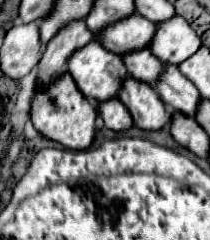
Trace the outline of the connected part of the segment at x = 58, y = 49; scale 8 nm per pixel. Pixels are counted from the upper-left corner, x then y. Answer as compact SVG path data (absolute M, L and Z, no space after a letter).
M73 21L63 27L47 45L43 59L37 65L37 77L33 89L45 89L57 77L67 73L67 57L91 41L91 33L85 27L85 21Z

